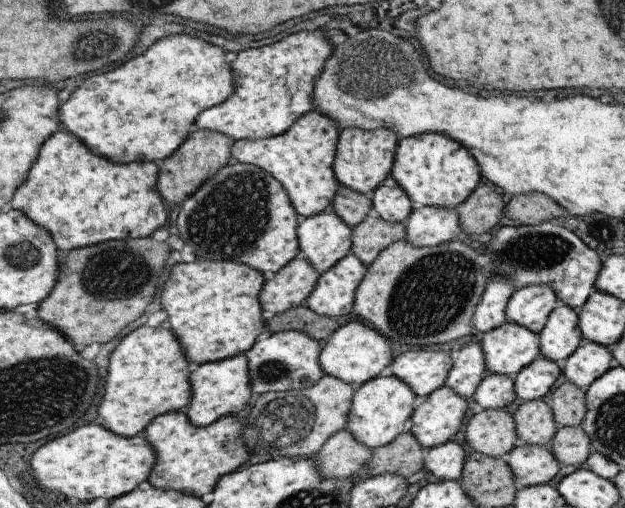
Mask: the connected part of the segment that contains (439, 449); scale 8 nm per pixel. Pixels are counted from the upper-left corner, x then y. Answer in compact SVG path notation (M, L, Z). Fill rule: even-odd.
M449 439L426 451L421 469L440 481L458 481L464 459L463 446Z

